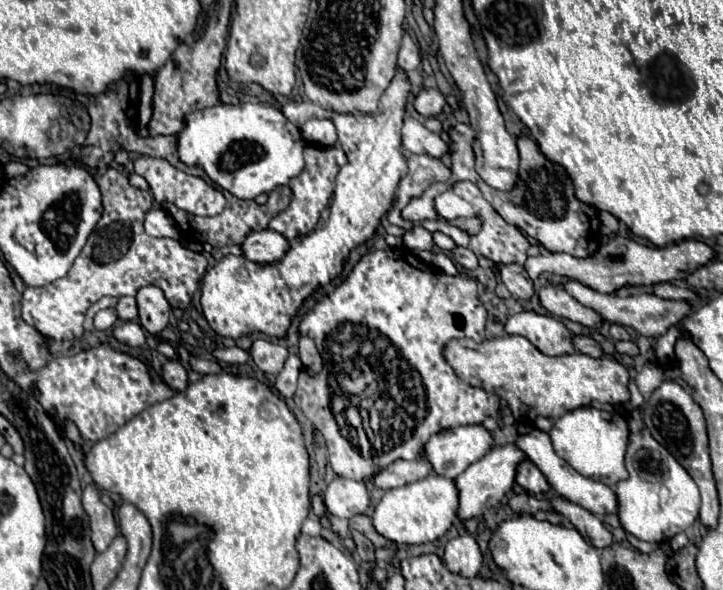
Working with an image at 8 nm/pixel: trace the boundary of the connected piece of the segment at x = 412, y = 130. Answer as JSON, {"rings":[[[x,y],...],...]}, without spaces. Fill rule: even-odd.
{"rings":[[[411,116],[403,120],[401,138],[403,138],[403,148],[413,154],[429,154],[441,158],[449,150],[449,146],[441,140],[439,134],[429,132],[421,122],[417,122]]]}

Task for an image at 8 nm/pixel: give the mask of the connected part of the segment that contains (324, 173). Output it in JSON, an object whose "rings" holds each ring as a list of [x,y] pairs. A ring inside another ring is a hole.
{"rings":[[[331,146],[327,150],[321,150],[321,152],[313,150],[313,154],[307,156],[307,164],[305,164],[305,170],[301,172],[301,176],[293,178],[289,182],[289,188],[293,192],[291,204],[269,222],[269,228],[275,230],[275,232],[279,232],[279,234],[283,234],[289,242],[293,242],[293,240],[297,240],[297,238],[307,236],[307,234],[313,232],[313,228],[319,222],[321,212],[329,206],[329,200],[333,196],[335,178],[340,168],[347,163],[346,154],[340,146]]]}

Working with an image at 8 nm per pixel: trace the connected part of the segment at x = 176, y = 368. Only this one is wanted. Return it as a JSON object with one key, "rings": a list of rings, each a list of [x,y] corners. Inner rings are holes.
{"rings":[[[169,360],[163,364],[163,380],[173,390],[183,392],[187,388],[187,370],[177,360]]]}

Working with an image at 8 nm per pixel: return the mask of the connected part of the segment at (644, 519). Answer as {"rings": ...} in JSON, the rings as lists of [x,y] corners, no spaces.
{"rings":[[[635,444],[635,448],[629,448],[625,456],[629,478],[615,484],[615,494],[619,502],[617,516],[627,534],[633,534],[635,538],[643,542],[663,544],[663,542],[669,542],[675,534],[685,532],[687,528],[693,526],[693,522],[699,516],[699,490],[693,478],[685,472],[685,468],[661,446],[659,446],[661,450],[659,474],[651,476],[651,472],[643,472],[641,468],[637,470],[635,468],[637,448],[639,446]]]}

